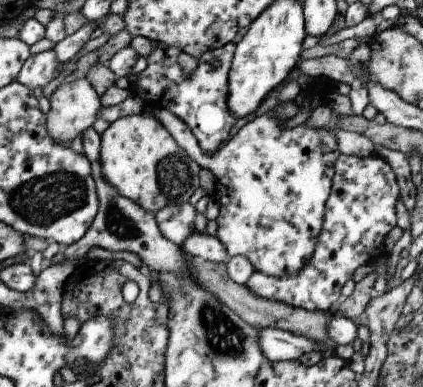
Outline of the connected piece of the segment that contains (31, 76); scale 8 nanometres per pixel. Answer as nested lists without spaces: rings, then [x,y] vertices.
[[[53,50],[42,51],[37,54],[30,54],[22,64],[16,81],[24,85],[28,91],[37,87],[44,87],[49,81],[58,77],[65,70],[66,62],[59,62]]]

